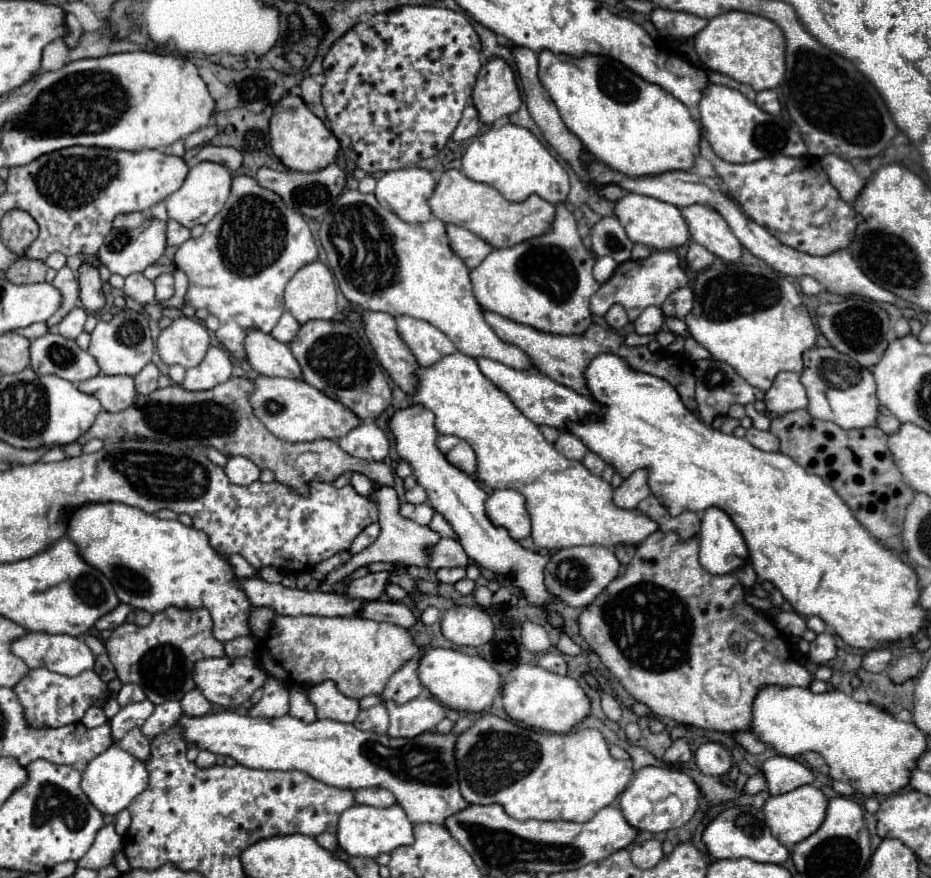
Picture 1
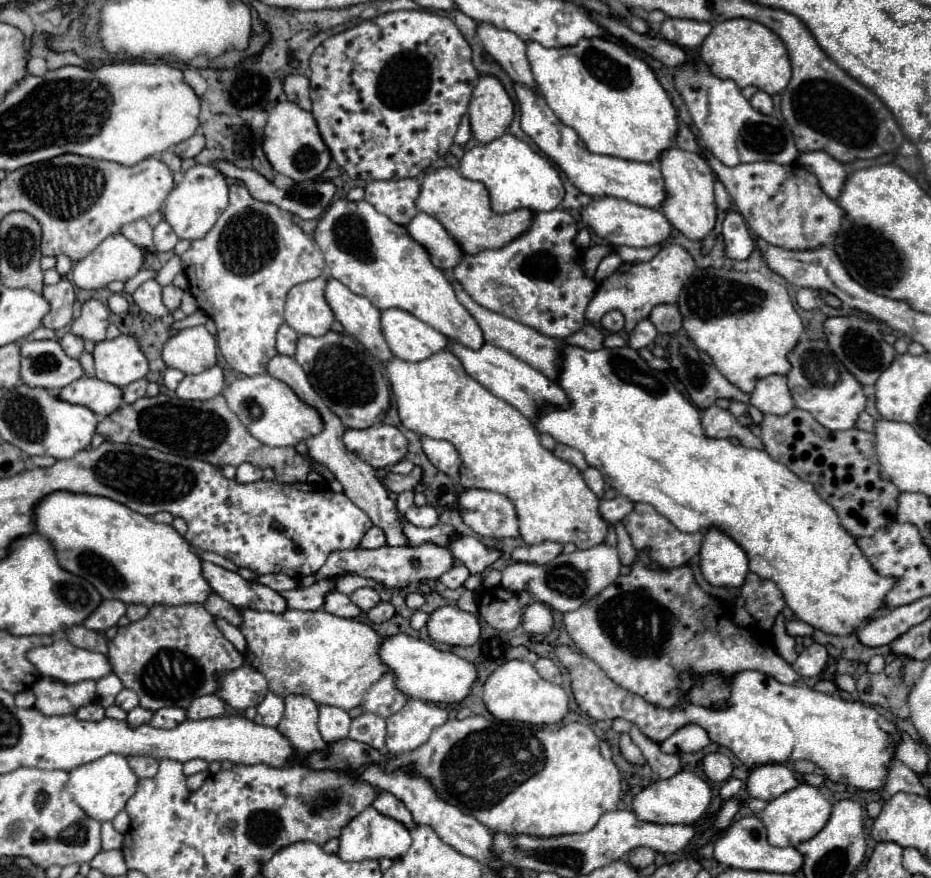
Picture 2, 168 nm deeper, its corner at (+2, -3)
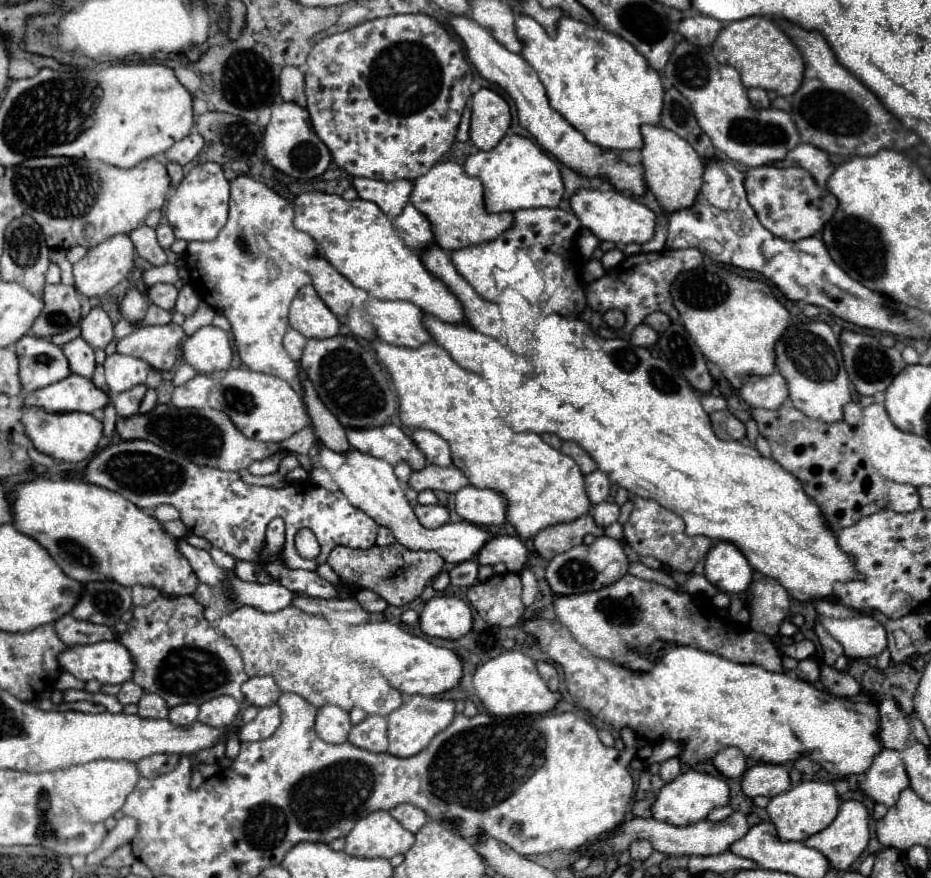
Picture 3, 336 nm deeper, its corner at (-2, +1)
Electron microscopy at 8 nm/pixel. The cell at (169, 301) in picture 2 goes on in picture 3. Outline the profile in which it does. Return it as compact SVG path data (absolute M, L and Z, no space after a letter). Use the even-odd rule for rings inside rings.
M186 284L186 286L180 290L180 294L178 294L176 310L182 312L184 316L192 316L192 314L198 310L200 304L202 304L202 298L196 294L196 290L194 290L190 284Z

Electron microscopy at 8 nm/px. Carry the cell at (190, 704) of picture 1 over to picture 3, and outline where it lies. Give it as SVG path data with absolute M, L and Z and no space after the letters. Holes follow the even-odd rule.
M218 696L200 706L198 720L212 728L228 728L234 724L240 704L232 696Z

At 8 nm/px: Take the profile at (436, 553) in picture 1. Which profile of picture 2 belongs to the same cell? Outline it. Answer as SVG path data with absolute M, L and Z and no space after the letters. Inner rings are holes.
M428 542L424 546L414 546L414 548L382 546L382 548L376 548L376 550L354 548L354 550L332 552L328 556L328 560L324 562L324 566L314 574L314 578L324 580L324 578L340 576L340 574L358 574L358 576L364 576L364 578L380 580L386 588L404 588L406 584L412 584L412 582L438 580L450 568L454 568L452 552L446 546L436 546L436 544Z

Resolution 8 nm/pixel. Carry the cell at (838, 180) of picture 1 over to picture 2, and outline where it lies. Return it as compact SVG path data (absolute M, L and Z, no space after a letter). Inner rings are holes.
M804 152L798 156L798 162L818 176L822 190L836 200L840 196L840 190L848 178L848 172L842 162L836 162L832 156L824 152Z

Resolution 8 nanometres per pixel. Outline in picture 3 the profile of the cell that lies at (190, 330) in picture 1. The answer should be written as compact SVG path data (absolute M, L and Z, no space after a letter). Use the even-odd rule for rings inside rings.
M204 326L194 336L188 336L182 344L182 354L202 374L228 370L234 356L230 336L216 326Z

